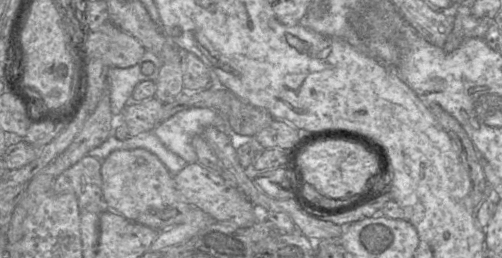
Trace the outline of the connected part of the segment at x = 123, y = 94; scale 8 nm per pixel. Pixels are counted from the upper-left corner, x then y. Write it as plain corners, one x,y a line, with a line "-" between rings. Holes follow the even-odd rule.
146,50
137,64
128,68
109,67
107,71
107,89
110,97
110,107
113,116
122,113
130,102
135,86
141,81
155,82
161,67
161,59
151,51
-
150,61
154,65
154,72
144,75
141,65

